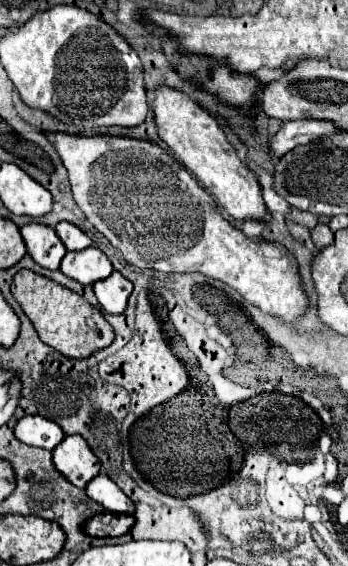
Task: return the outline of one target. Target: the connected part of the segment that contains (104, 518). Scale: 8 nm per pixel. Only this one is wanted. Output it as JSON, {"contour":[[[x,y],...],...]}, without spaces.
{"contour":[[[95,514],[95,518],[89,518],[83,524],[83,532],[95,538],[105,538],[105,536],[121,536],[133,526],[135,518],[133,516],[123,516],[123,514]]]}

